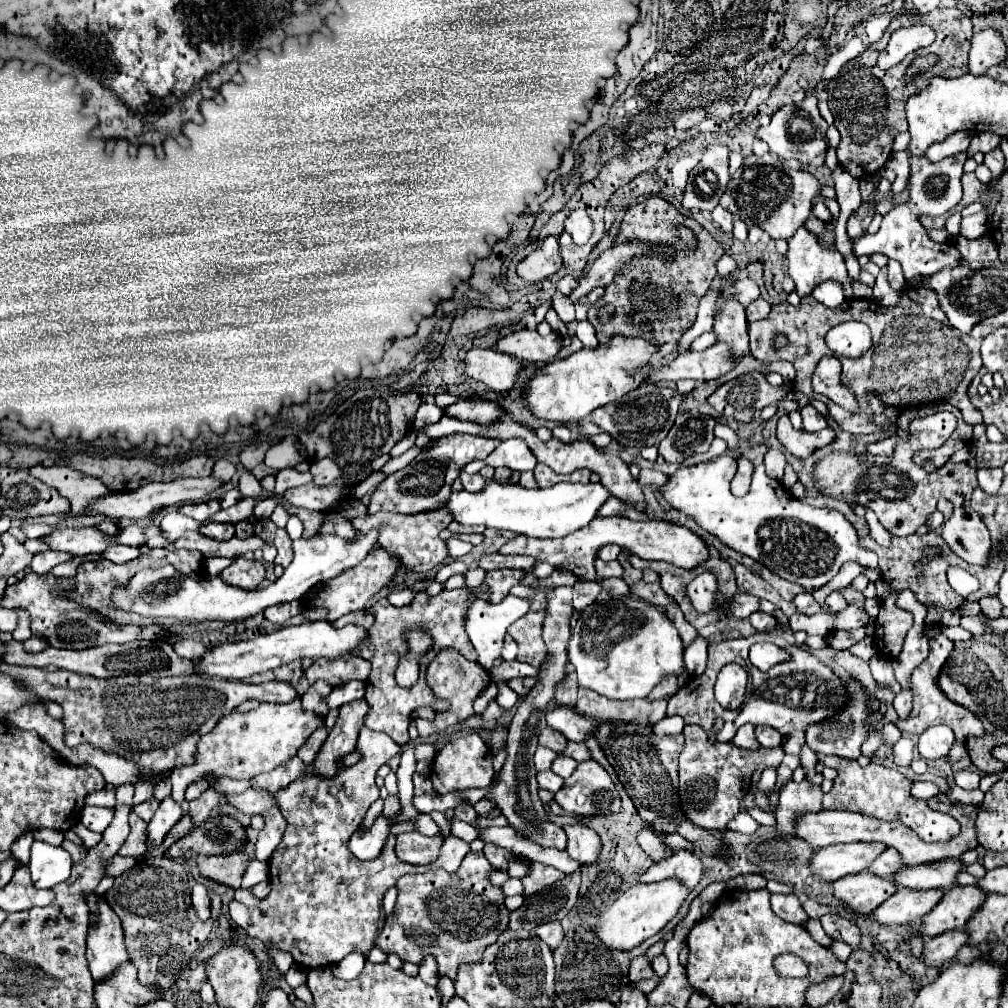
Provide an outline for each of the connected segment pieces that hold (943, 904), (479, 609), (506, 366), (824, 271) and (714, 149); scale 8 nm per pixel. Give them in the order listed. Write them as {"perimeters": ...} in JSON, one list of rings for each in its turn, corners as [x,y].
{"perimeters":[[[[952,886],[944,892],[942,900],[922,918],[920,934],[922,936],[936,936],[948,930],[964,928],[970,916],[982,906],[986,894],[978,886]]],[[[510,594],[502,602],[498,602],[498,604],[486,602],[482,598],[470,600],[468,614],[464,618],[464,628],[466,628],[466,634],[468,634],[470,642],[472,642],[472,646],[478,652],[478,662],[486,670],[490,670],[492,668],[492,662],[496,658],[500,658],[500,648],[502,648],[502,642],[504,642],[504,636],[506,636],[506,628],[510,624],[514,624],[518,618],[522,618],[526,612],[528,612],[528,602],[522,600],[522,598],[510,596]]],[[[472,348],[464,358],[464,374],[478,382],[484,382],[490,390],[506,392],[514,388],[516,376],[522,368],[522,362],[514,356],[500,354],[496,350]]],[[[804,226],[796,230],[796,234],[788,240],[788,274],[790,278],[796,282],[796,292],[798,296],[808,296],[818,284],[822,284],[824,280],[836,280],[840,282],[844,288],[847,300],[853,298],[852,280],[849,278],[845,266],[845,260],[842,254],[834,248],[826,248],[818,242],[818,236],[814,236],[810,230],[806,230]]],[[[708,146],[698,166],[690,172],[682,200],[686,210],[714,210],[718,206],[730,180],[728,154],[730,150],[726,146]]]]}

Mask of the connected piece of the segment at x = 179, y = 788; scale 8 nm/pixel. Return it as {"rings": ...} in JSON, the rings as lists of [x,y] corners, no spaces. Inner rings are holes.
{"rings":[[[300,698],[288,704],[260,704],[256,710],[250,710],[246,714],[240,714],[238,710],[224,714],[214,730],[200,738],[194,754],[194,764],[176,768],[170,774],[172,798],[176,802],[182,802],[186,788],[206,776],[252,780],[258,774],[286,764],[290,758],[296,756],[298,748],[308,740],[318,724],[320,716],[316,716],[314,712],[304,712],[300,706]]]}

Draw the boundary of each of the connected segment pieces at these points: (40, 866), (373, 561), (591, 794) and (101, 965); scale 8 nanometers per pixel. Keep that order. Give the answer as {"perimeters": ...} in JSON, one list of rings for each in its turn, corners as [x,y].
{"perimeters":[[[[34,840],[30,848],[28,868],[32,874],[34,886],[52,888],[70,876],[72,860],[62,846],[52,846],[48,842]]],[[[374,546],[370,550],[370,554],[352,570],[346,570],[338,578],[332,578],[330,582],[322,582],[322,584],[314,586],[314,590],[308,590],[306,598],[302,598],[302,604],[310,610],[326,610],[326,620],[334,622],[348,612],[366,608],[366,604],[372,600],[372,596],[378,594],[384,586],[388,586],[398,576],[400,570],[402,570],[402,564],[398,562],[398,558],[394,558],[382,546]]],[[[594,760],[580,762],[554,800],[576,816],[610,816],[618,814],[622,800],[610,774]]],[[[104,896],[98,898],[98,914],[88,928],[88,948],[86,958],[94,980],[102,980],[112,974],[120,964],[128,962],[128,952],[124,946],[122,924],[110,908]]]]}

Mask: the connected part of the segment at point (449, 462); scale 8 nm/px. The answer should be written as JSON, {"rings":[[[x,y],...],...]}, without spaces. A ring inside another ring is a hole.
{"rings":[[[454,434],[454,436],[440,438],[432,450],[428,450],[426,454],[420,454],[406,468],[390,474],[374,490],[368,504],[368,514],[376,514],[380,510],[398,512],[398,514],[418,514],[418,512],[434,510],[434,506],[442,504],[448,498],[450,484],[458,478],[460,468],[472,460],[486,460],[500,442],[498,439],[470,436],[470,434]]]}

